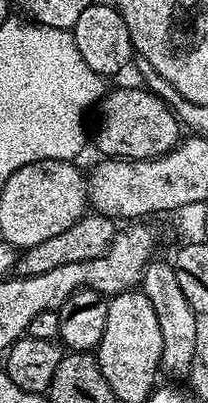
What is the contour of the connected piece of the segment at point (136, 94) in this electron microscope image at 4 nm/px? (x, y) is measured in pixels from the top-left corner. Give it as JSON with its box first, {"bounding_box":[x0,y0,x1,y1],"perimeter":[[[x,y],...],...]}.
{"bounding_box":[95,87,180,161],"perimeter":[[[146,87],[115,89],[104,96],[98,106],[99,126],[95,129],[95,145],[107,159],[148,161],[150,157],[163,157],[180,140],[180,122],[175,110],[162,97]]]}

